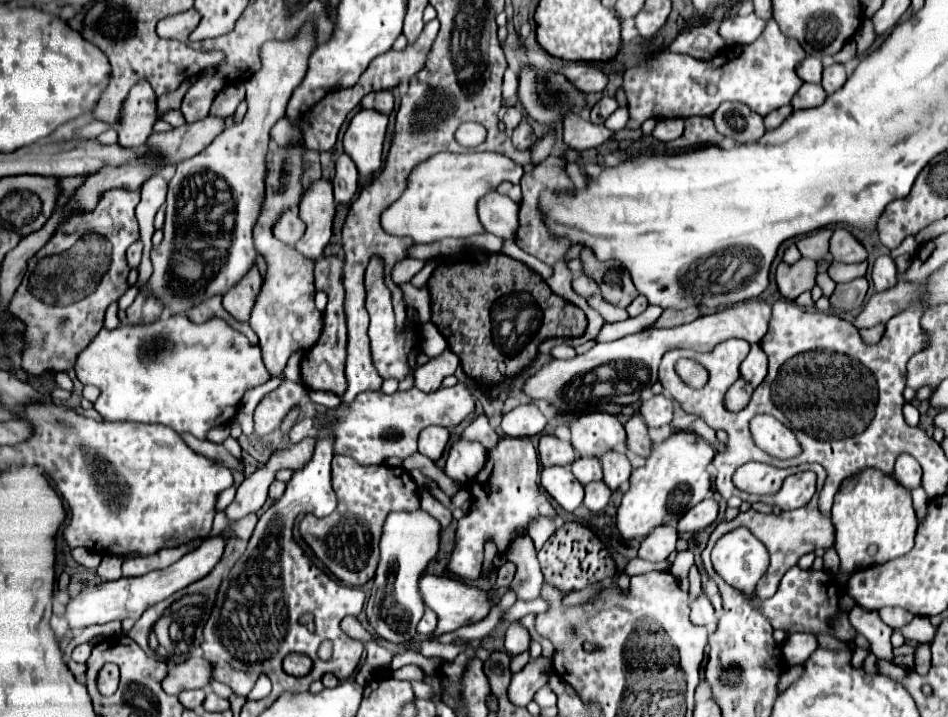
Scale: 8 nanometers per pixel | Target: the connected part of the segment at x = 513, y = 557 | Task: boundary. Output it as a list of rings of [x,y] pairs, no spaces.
[[[528,535],[516,537],[506,549],[506,557],[516,565],[516,577],[512,581],[512,589],[516,591],[518,599],[524,601],[536,599],[540,595],[544,577],[536,559],[536,549],[532,539]]]

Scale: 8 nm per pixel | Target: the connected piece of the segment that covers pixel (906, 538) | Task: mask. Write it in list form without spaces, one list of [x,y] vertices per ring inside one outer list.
[[[870,467],[842,481],[834,497],[832,523],[836,529],[834,549],[840,555],[840,571],[844,573],[854,573],[856,569],[886,563],[910,553],[918,529],[910,493],[898,485],[894,477]]]

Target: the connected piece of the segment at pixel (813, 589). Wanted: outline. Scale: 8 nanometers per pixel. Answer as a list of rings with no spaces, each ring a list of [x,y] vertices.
[[[792,567],[780,581],[780,587],[774,597],[757,601],[755,591],[746,591],[745,597],[772,623],[774,629],[782,629],[788,635],[792,633],[812,633],[812,635],[832,635],[838,641],[854,641],[858,631],[850,625],[848,613],[838,607],[839,585],[836,578],[826,571],[800,569]]]

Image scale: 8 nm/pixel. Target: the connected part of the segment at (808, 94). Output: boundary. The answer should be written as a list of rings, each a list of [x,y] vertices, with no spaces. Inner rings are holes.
[[[804,83],[796,95],[792,97],[792,107],[794,109],[808,109],[808,107],[818,107],[822,105],[826,99],[826,91],[822,89],[822,85],[814,85],[814,83]]]

